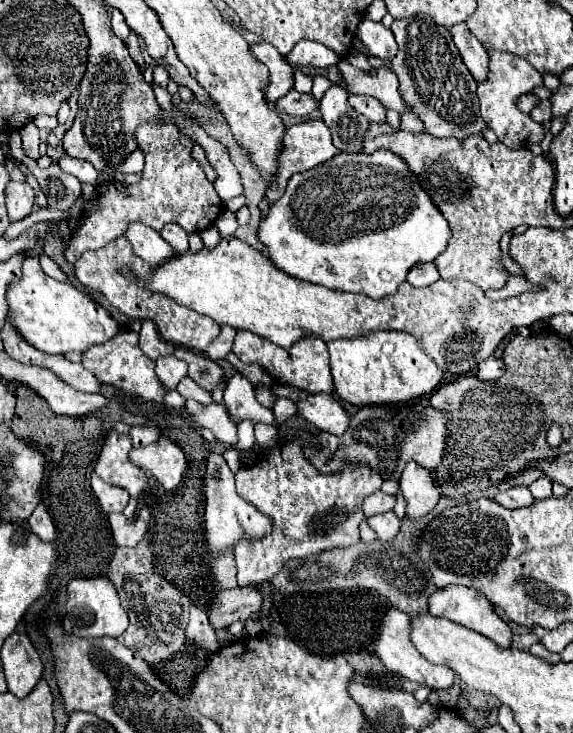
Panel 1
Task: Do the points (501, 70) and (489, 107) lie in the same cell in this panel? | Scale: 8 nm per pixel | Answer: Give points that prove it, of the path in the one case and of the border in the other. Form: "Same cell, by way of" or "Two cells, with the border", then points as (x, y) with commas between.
Same cell, by way of (498, 91)

